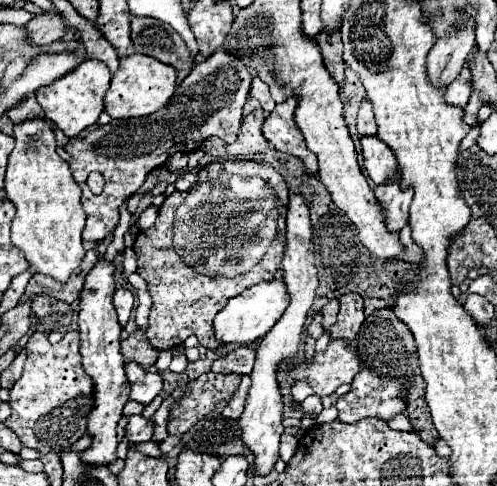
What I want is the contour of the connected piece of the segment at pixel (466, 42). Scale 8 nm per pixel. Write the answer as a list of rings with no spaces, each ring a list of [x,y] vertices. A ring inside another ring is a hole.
[[[468,19],[466,27],[452,37],[438,39],[428,53],[426,71],[428,79],[436,87],[448,87],[456,75],[460,75],[464,61],[470,49],[476,45],[474,41],[474,21]]]

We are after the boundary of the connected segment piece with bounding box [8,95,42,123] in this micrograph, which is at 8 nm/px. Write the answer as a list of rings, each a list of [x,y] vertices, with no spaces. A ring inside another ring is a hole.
[[[30,95],[26,101],[22,101],[18,107],[10,109],[8,111],[8,117],[14,121],[14,123],[22,123],[26,119],[34,119],[34,117],[42,117],[42,109],[40,105],[36,103],[36,97]]]

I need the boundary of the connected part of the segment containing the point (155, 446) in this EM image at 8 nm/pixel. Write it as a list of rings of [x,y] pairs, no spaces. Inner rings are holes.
[[[154,441],[139,443],[135,445],[136,450],[144,455],[158,458],[161,456],[159,443]]]

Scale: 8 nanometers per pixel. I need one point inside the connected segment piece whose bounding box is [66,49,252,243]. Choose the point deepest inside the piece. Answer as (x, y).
(210, 100)

